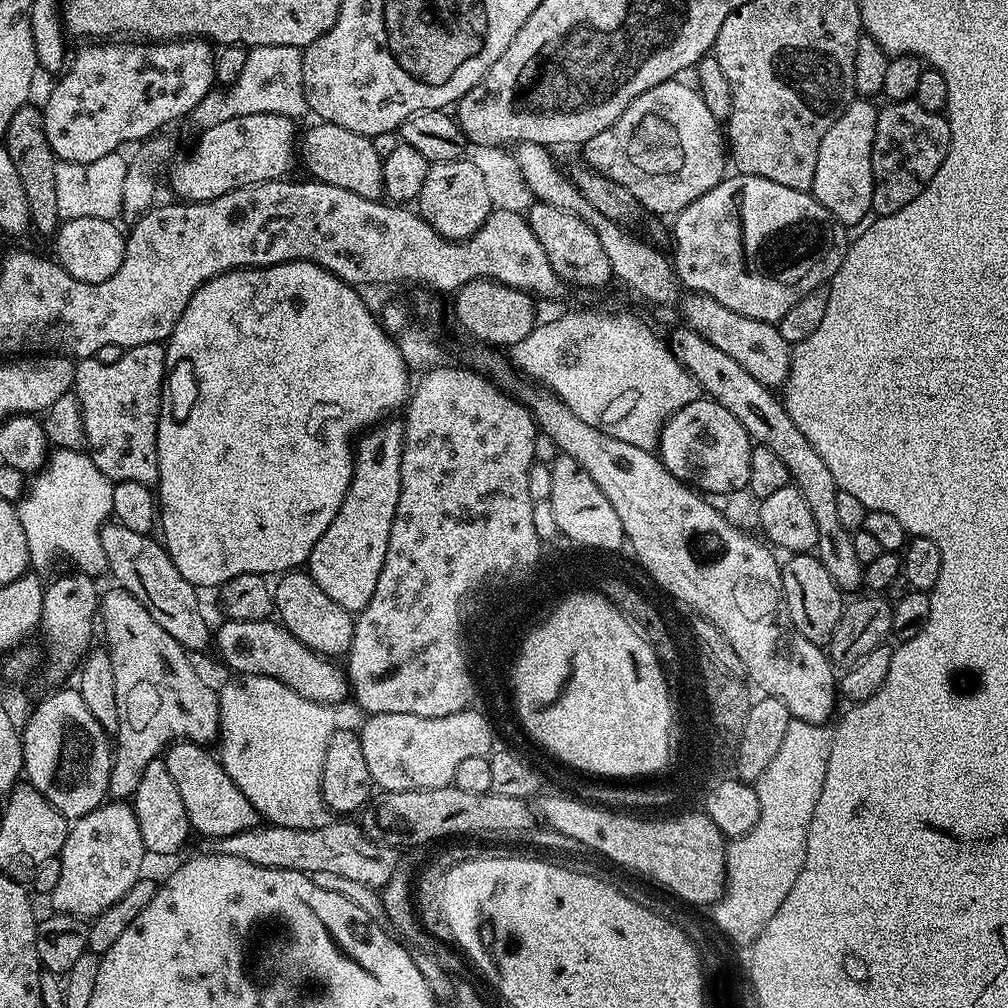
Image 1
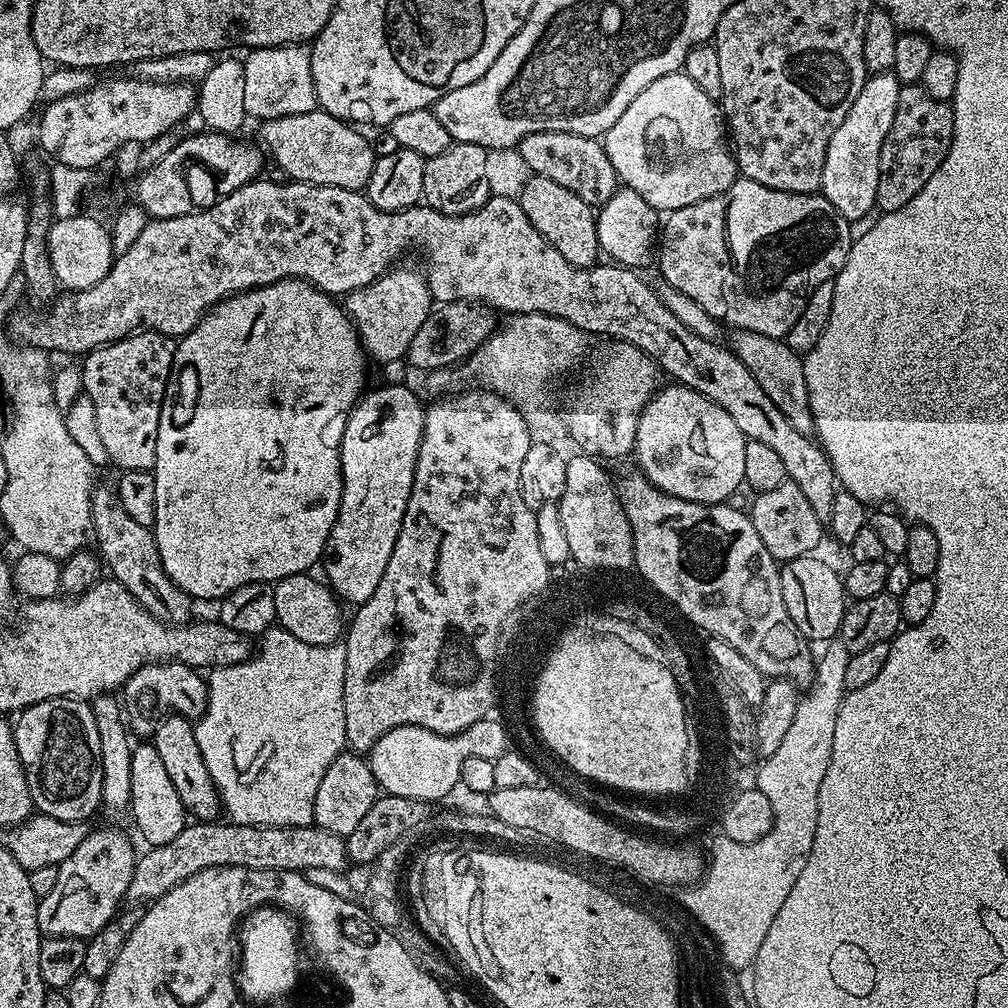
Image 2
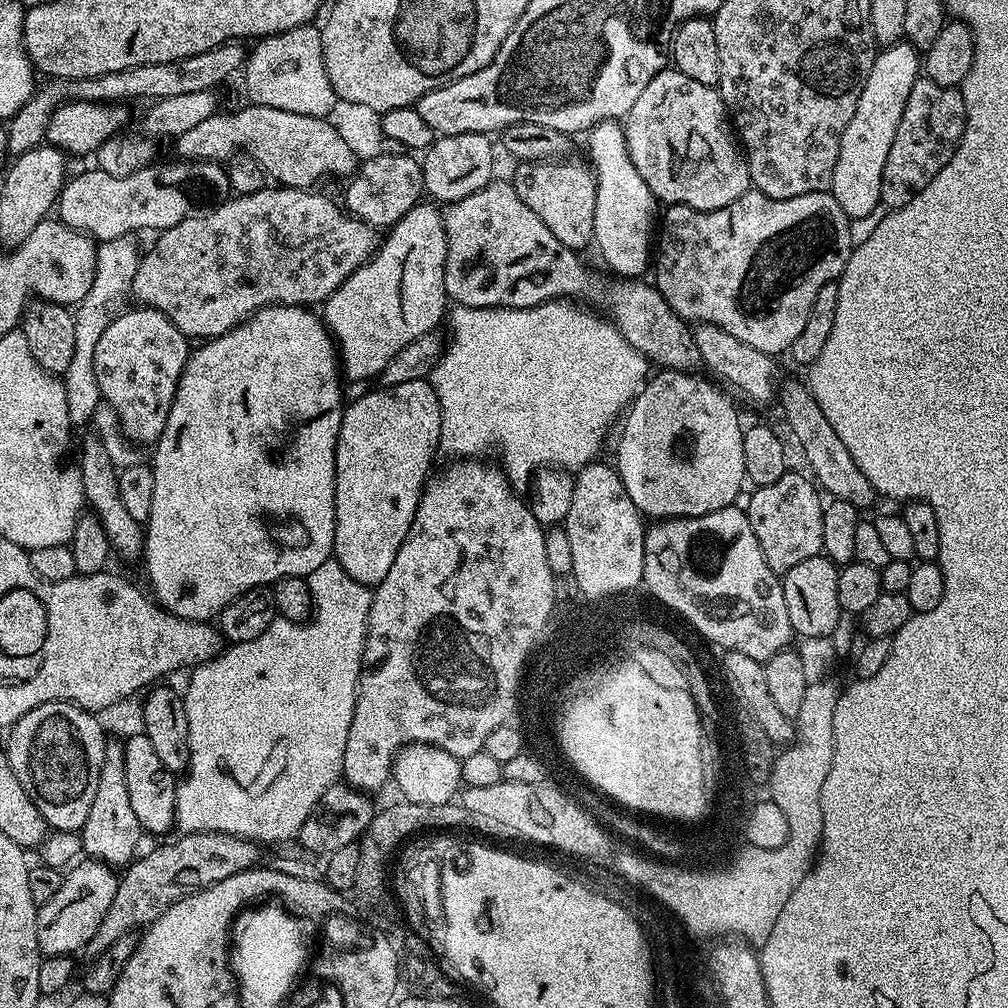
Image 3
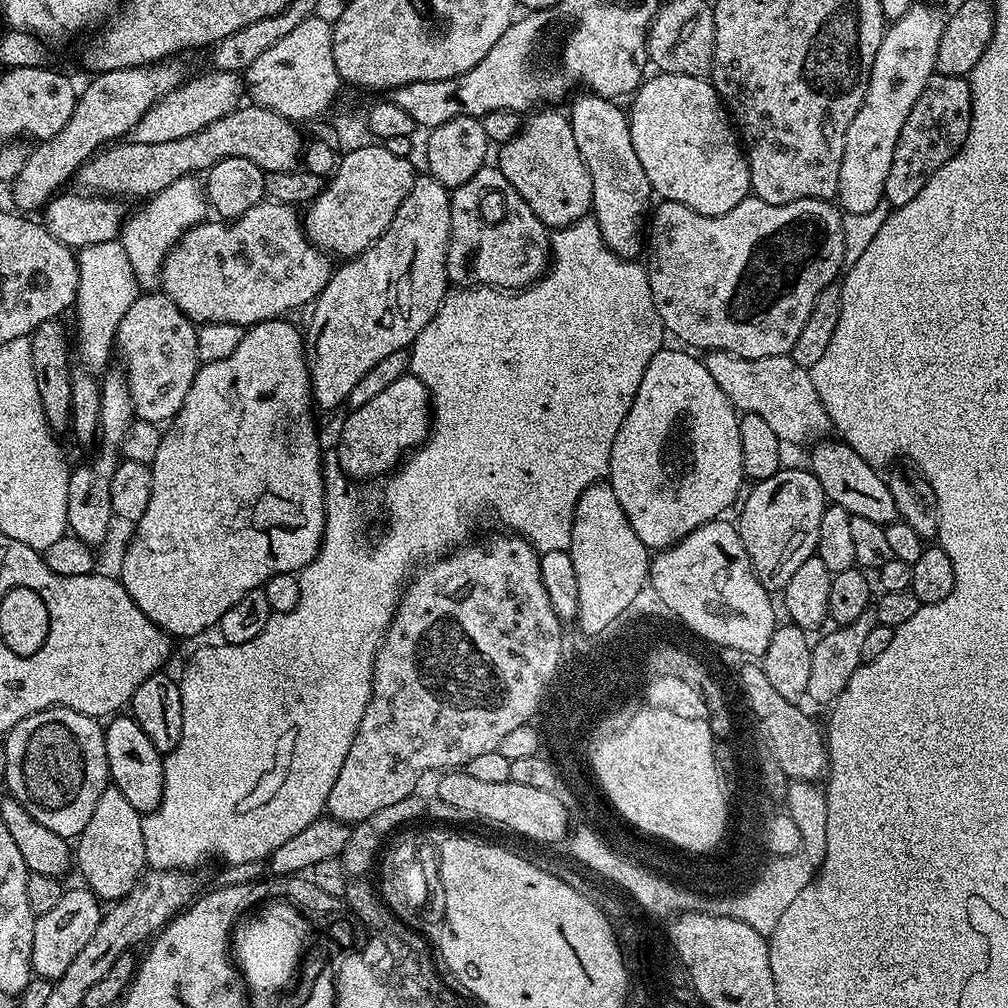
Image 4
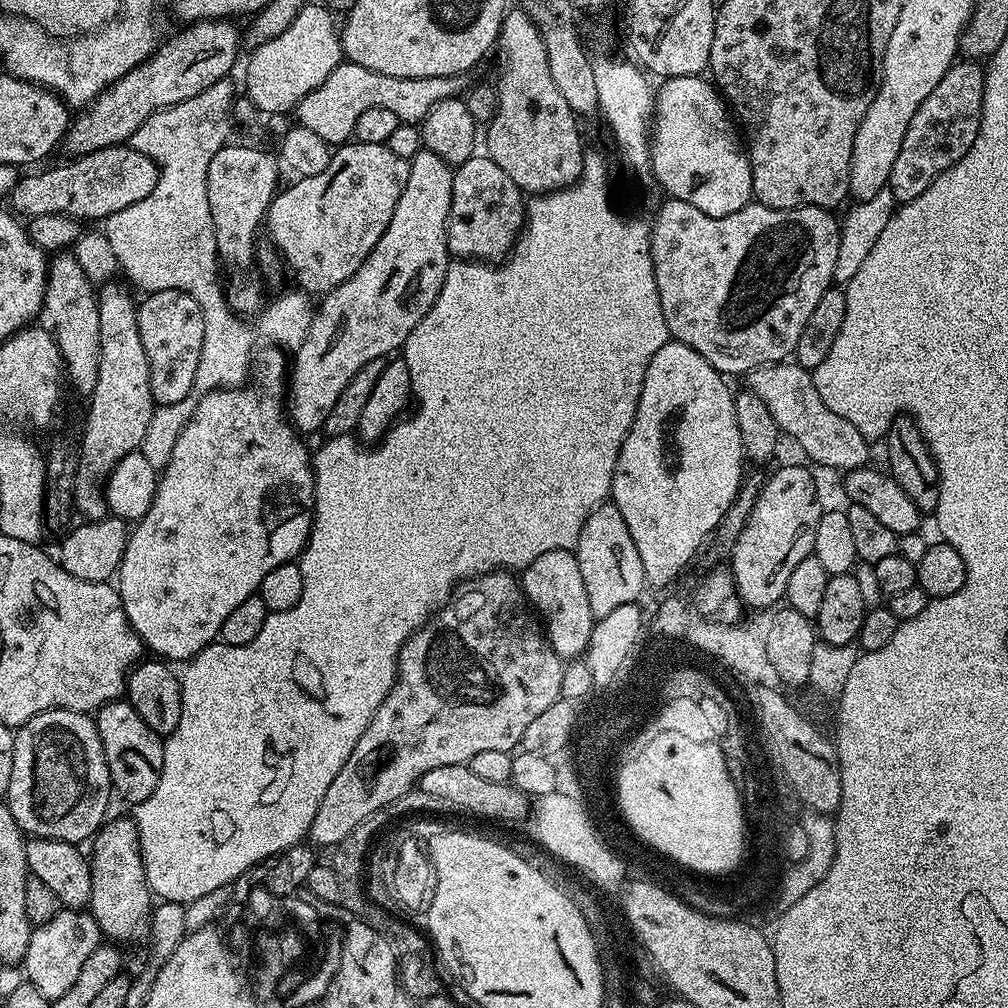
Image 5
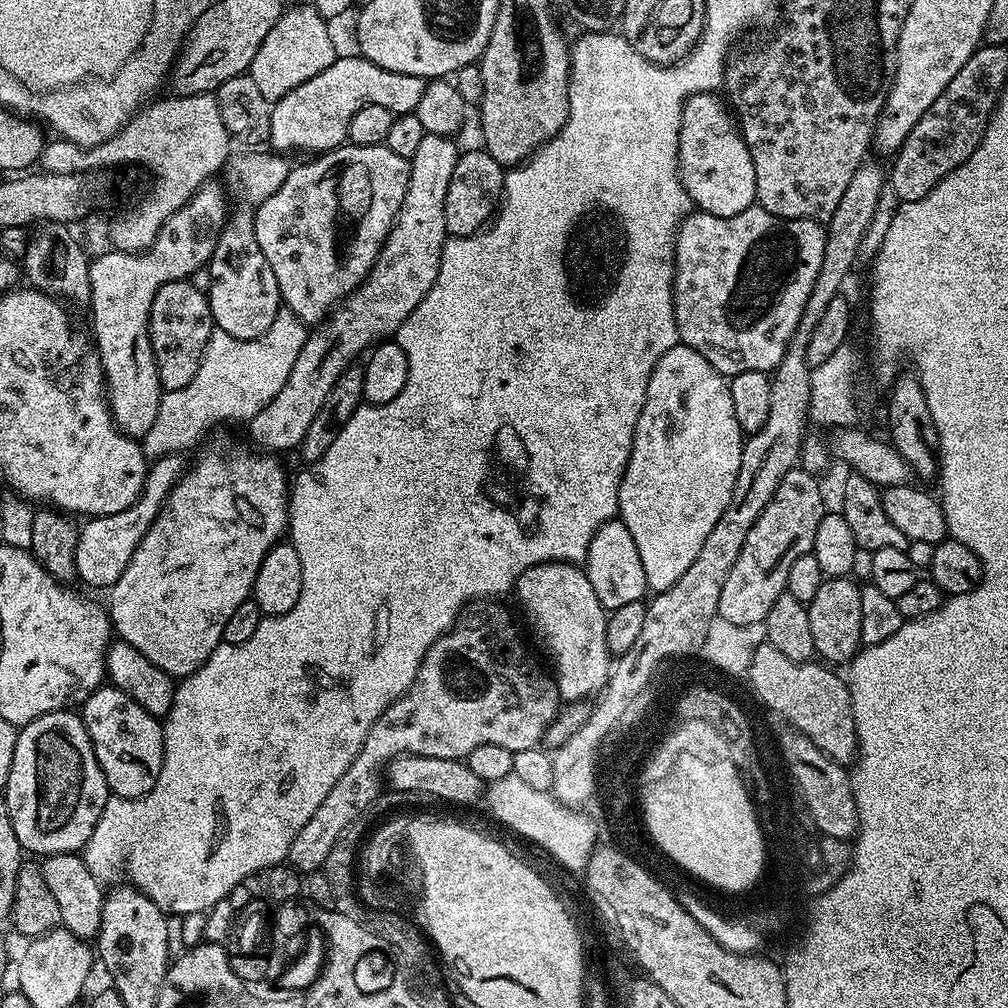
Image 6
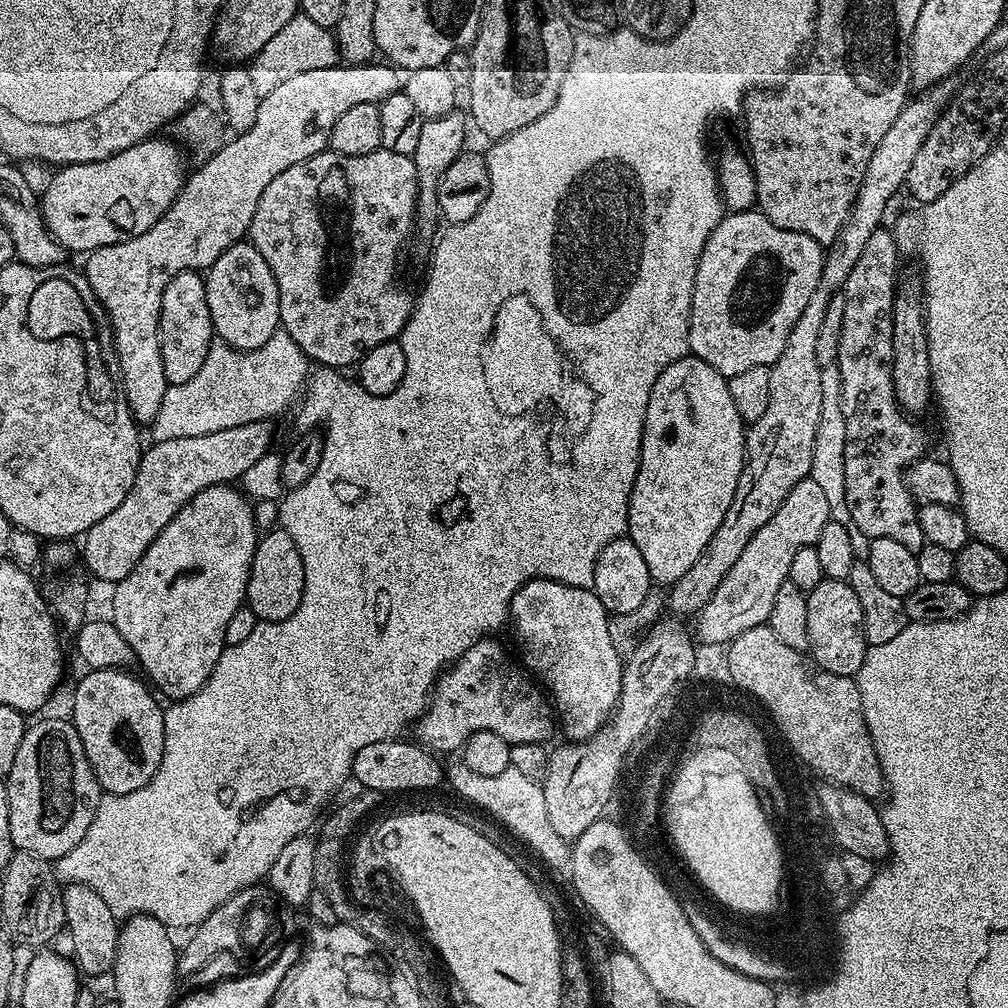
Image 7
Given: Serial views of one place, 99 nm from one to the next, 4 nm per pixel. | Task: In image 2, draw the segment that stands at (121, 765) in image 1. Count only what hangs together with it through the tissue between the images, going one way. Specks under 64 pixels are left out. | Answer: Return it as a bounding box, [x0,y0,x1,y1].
[122,662,208,738]

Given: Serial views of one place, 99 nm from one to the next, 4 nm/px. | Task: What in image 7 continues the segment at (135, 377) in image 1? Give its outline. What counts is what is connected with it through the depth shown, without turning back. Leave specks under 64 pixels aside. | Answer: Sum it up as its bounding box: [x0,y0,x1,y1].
[158,272,214,384]

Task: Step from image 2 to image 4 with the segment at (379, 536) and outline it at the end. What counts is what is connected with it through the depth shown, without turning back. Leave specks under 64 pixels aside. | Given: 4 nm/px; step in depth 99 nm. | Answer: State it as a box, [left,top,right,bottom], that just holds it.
[334,374,432,481]

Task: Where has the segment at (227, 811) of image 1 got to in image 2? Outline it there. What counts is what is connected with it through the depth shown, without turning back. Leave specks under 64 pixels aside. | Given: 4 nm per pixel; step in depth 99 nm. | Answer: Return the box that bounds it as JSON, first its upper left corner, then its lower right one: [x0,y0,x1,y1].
[150,714,222,821]

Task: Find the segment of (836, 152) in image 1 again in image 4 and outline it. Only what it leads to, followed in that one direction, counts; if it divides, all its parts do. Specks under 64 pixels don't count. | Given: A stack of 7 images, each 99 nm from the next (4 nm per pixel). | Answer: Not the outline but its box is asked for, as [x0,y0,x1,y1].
[838,3,945,214]

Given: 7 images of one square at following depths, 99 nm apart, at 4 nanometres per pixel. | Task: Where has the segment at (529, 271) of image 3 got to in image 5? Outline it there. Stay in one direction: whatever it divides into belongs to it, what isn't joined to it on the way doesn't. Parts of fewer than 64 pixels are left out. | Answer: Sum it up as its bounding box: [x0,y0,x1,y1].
[448,154,526,262]

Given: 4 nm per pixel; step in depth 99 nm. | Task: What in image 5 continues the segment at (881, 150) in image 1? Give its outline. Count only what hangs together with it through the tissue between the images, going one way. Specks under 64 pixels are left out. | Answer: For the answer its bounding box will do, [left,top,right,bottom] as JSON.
[888,59,984,205]

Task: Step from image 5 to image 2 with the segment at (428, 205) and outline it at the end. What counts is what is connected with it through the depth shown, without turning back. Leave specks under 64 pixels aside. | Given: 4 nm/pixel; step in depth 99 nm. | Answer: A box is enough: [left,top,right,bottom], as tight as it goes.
[346,267,434,364]

